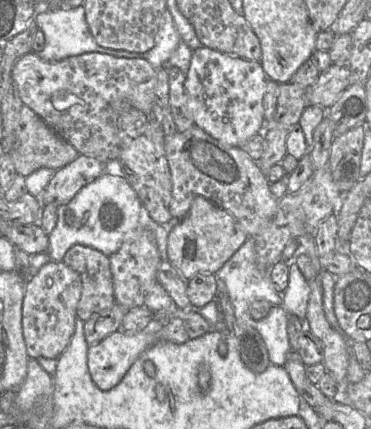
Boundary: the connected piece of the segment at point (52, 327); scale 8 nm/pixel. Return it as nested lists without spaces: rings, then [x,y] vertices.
[[[51,260],[27,279],[22,302],[22,333],[29,359],[57,359],[66,349],[75,330],[81,291],[79,274],[63,262]]]

